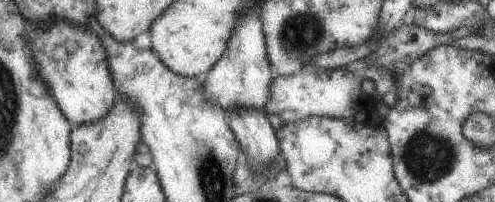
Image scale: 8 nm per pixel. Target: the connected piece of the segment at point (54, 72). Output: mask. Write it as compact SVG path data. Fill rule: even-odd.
M58 21L47 27L34 25L32 28L27 32L27 44L33 63L68 122L73 126L81 125L108 114L109 108L116 104L118 94L109 71L105 48L93 27L81 30L76 25Z

